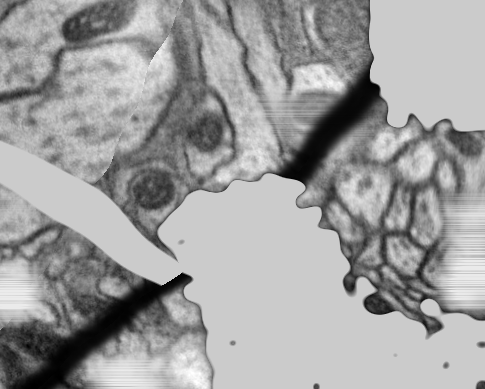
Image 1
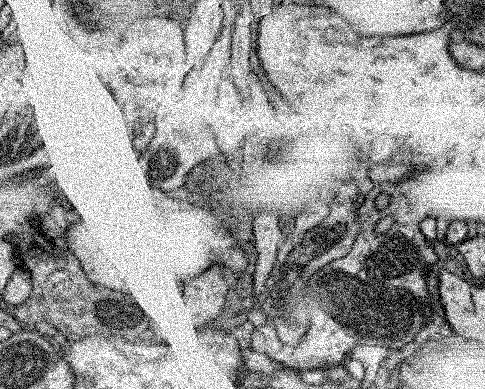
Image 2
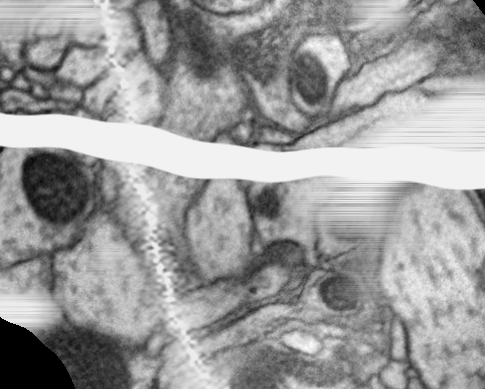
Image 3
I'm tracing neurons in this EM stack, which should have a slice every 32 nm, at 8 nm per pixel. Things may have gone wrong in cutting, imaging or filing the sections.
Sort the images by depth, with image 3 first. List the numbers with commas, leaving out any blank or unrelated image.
3, 1, 2

